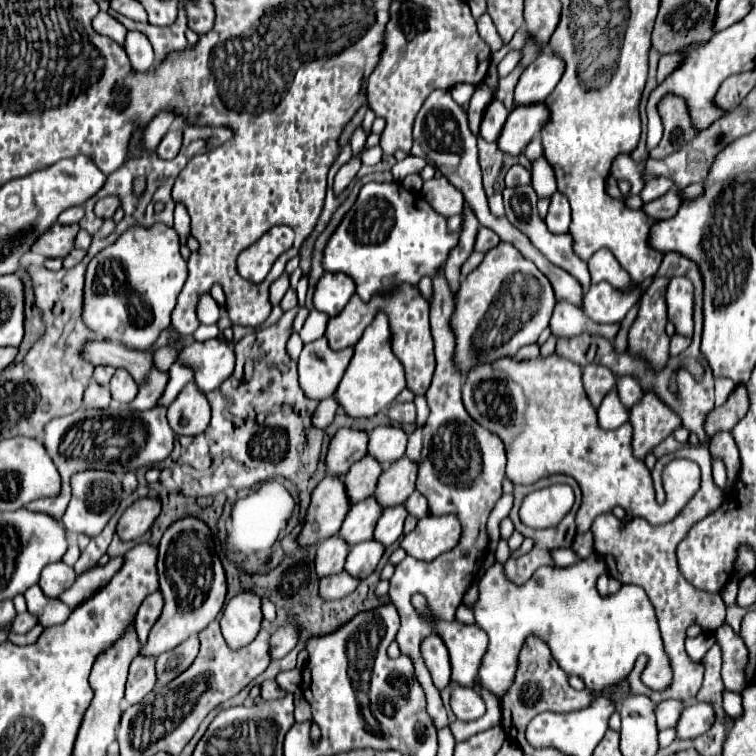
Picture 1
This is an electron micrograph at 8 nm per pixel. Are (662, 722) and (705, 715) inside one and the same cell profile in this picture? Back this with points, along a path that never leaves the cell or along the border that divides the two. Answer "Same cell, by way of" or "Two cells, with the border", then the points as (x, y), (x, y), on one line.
Two cells, with the border (676, 727), (679, 723), (682, 711), (686, 708), (686, 705)

